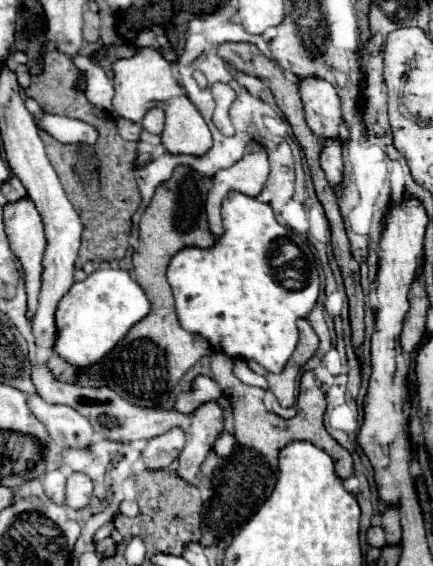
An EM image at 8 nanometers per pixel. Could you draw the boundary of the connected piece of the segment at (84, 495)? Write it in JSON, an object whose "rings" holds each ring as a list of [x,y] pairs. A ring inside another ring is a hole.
{"rings":[[[71,473],[67,479],[67,493],[65,493],[65,505],[71,509],[81,509],[89,503],[93,491],[93,483],[83,473]]]}

